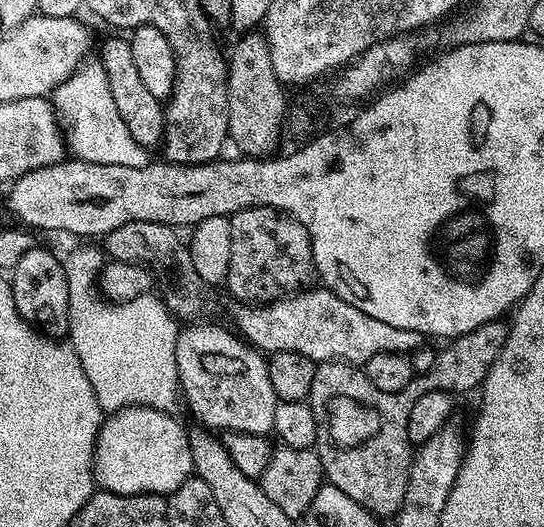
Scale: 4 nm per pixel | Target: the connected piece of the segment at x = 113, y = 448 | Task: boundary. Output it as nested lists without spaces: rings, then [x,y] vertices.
[[[132,406],[122,408],[120,412],[112,412],[104,419],[103,425],[99,428],[99,437],[95,443],[95,457],[93,458],[93,470],[95,471],[96,485],[102,491],[112,492],[113,494],[125,494],[126,496],[141,496],[144,494],[166,494],[168,492],[176,492],[186,480],[192,475],[193,469],[191,466],[191,437],[188,429],[182,428],[177,421],[174,420],[174,415],[166,412],[159,412],[155,408],[141,408]]]

